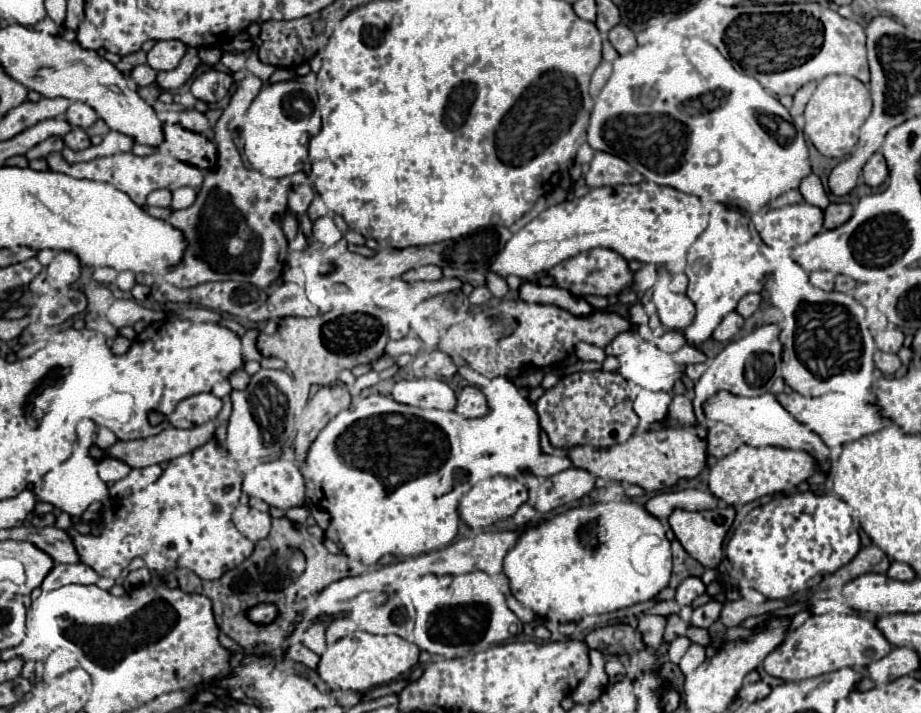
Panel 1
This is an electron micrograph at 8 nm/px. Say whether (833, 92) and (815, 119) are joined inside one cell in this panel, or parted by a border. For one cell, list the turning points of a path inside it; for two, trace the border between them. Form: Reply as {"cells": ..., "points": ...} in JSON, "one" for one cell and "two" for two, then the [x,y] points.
{"cells":"one","points":[[829,109]]}

